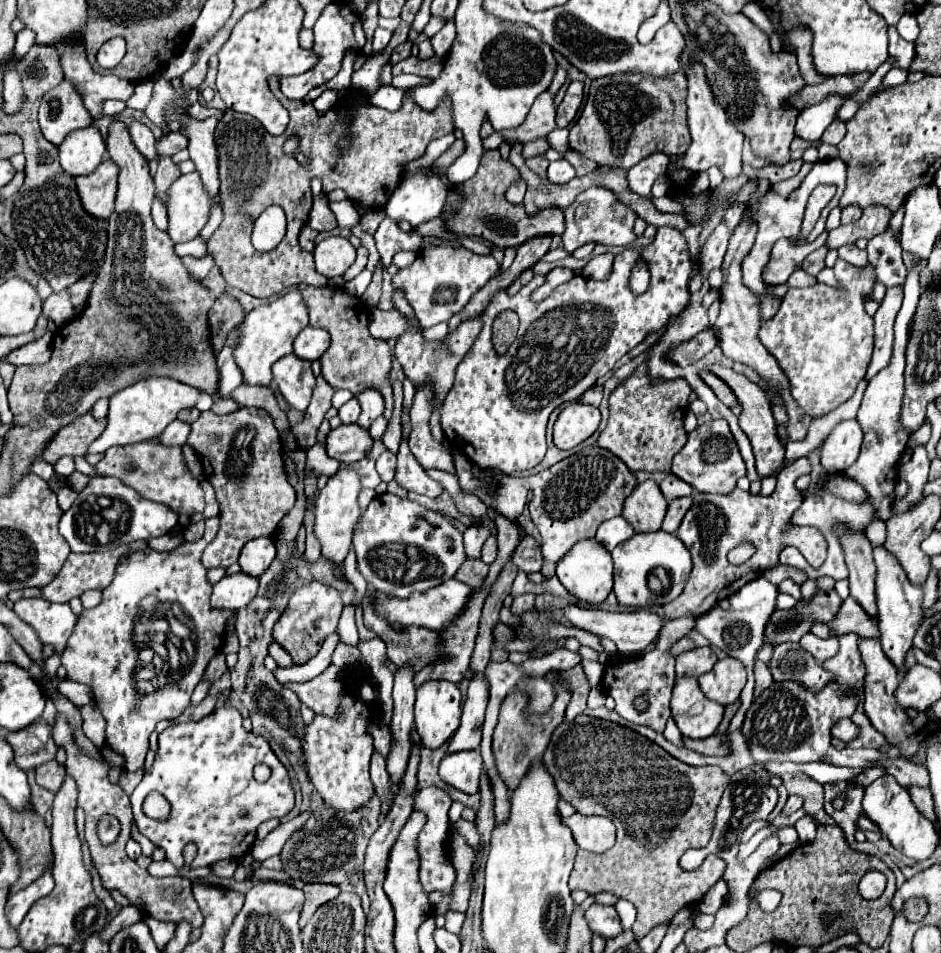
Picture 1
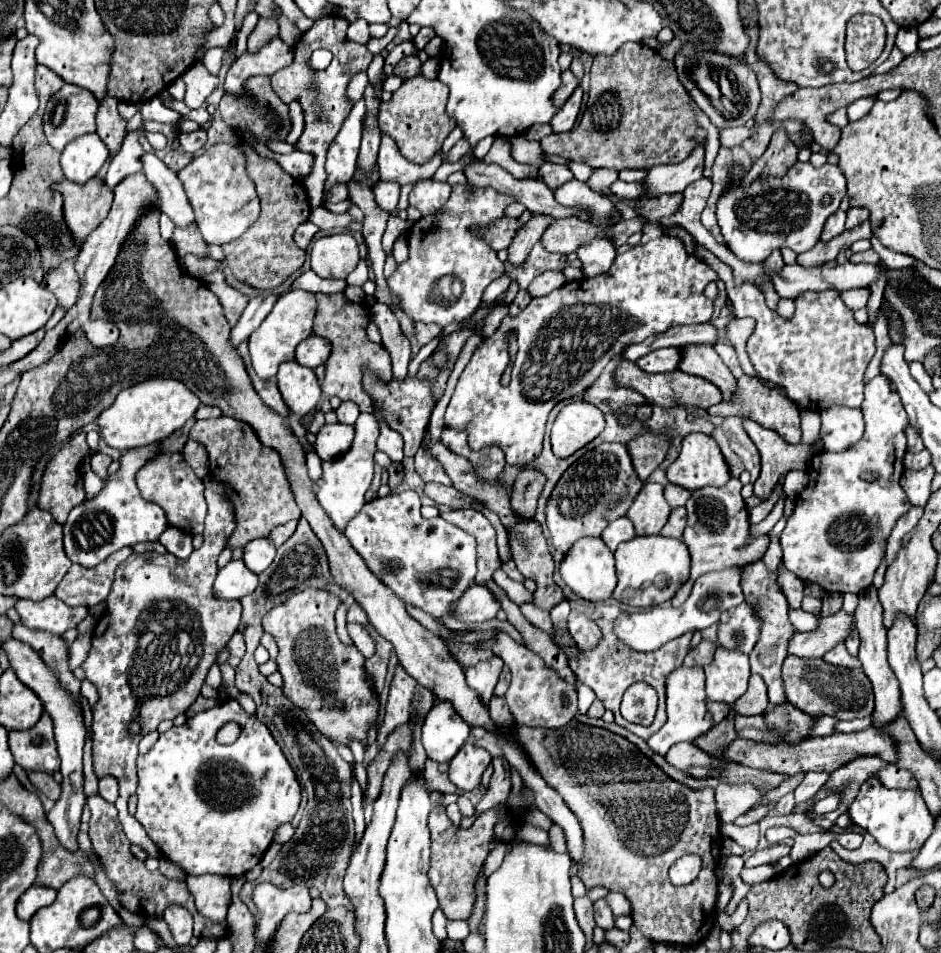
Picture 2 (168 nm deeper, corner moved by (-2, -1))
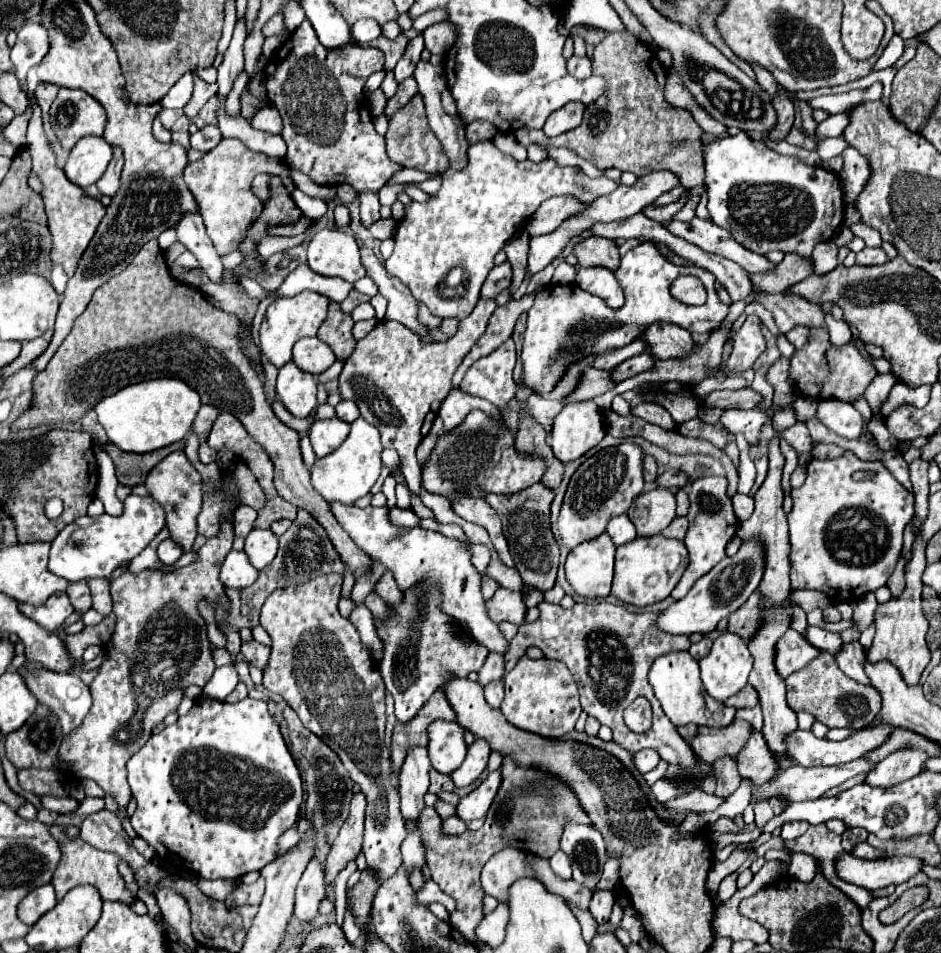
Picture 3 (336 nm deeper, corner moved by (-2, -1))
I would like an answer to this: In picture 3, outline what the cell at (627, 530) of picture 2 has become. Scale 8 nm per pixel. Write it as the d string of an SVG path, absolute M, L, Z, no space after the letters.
M621 514L621 516L613 518L613 520L607 524L607 534L609 534L611 540L615 542L615 546L627 544L627 542L631 542L631 540L637 538L635 526L633 526L633 522L629 520L627 514Z

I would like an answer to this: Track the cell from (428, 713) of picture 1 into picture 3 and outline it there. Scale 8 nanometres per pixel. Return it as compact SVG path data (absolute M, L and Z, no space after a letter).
M435 720L435 724L429 724L427 728L429 736L429 758L437 772L451 774L455 768L461 766L467 754L467 744L463 740L465 728L457 722L447 720Z

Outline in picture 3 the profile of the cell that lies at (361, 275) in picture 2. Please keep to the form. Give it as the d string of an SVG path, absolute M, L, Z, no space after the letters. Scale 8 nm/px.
M367 276L359 278L353 286L355 286L355 290L359 290L361 294L367 294L367 296L375 296L375 294L377 294L377 286L375 286L373 280L367 278Z

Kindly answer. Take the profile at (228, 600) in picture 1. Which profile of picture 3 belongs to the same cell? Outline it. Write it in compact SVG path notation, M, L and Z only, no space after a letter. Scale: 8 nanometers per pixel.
M231 550L221 566L221 574L219 580L225 588L247 588L249 584L253 584L257 580L259 572L249 564L247 554L245 552L237 552Z

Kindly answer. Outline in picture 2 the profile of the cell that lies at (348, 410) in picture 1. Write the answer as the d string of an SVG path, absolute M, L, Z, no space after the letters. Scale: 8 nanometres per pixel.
M341 402L341 406L335 410L335 414L337 414L339 422L343 422L343 424L355 424L355 420L359 416L359 408L353 402Z

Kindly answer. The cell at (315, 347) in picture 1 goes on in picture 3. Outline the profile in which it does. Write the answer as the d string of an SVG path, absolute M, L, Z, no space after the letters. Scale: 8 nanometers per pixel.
M305 338L299 340L293 348L293 362L297 362L299 368L311 374L321 374L335 362L333 350L321 342L319 338Z

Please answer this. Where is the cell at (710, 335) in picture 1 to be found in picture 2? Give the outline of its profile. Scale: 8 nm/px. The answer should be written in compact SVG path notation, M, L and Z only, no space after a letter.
M661 348L661 350L653 350L645 356L641 356L635 362L643 372L671 372L677 368L679 360L677 360L677 348Z

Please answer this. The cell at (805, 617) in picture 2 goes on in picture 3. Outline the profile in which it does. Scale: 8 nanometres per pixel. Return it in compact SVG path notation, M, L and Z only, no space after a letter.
M809 626L809 628L807 628L807 640L809 640L815 648L825 650L825 652L829 652L829 654L837 654L839 648L841 648L841 644L843 644L843 640L841 640L841 636L839 636L837 632L827 632L827 630L815 628L815 626Z

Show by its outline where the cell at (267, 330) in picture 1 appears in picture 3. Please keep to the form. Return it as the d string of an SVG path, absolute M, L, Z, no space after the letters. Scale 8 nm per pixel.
M301 292L299 296L293 296L293 298L273 300L269 304L265 318L261 322L261 328L259 328L259 348L261 348L261 354L265 356L265 360L277 368L287 364L291 360L293 344L305 336L317 334L319 324L327 316L327 304L329 304L329 300L315 292Z

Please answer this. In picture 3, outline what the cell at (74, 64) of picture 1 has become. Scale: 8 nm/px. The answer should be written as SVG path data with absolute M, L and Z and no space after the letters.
M121 148L113 150L113 160L109 162L109 168L105 170L105 174L101 176L101 180L97 180L97 188L101 190L101 194L109 194L113 196L119 188L119 174L123 168L123 160L121 160Z

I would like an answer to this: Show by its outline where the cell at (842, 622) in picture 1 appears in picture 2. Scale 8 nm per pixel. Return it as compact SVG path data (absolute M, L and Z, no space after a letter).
M837 612L833 616L821 618L821 628L817 632L795 632L789 640L787 652L799 658L823 658L837 642L843 642L849 634L853 616L847 612Z

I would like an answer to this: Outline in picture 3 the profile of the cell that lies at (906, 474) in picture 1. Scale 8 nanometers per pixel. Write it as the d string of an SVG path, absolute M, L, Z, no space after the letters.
M901 554L901 558L899 558L899 562L897 562L897 568L893 570L893 574L889 576L889 582L887 582L887 586L889 586L889 590L891 590L891 594L893 594L893 596L901 594L901 590L905 588L903 568L905 568L905 556Z

